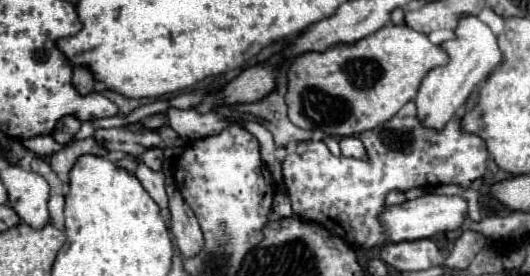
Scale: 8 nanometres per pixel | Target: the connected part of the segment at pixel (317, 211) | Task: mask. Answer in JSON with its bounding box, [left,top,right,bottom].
[283,101,489,247]

